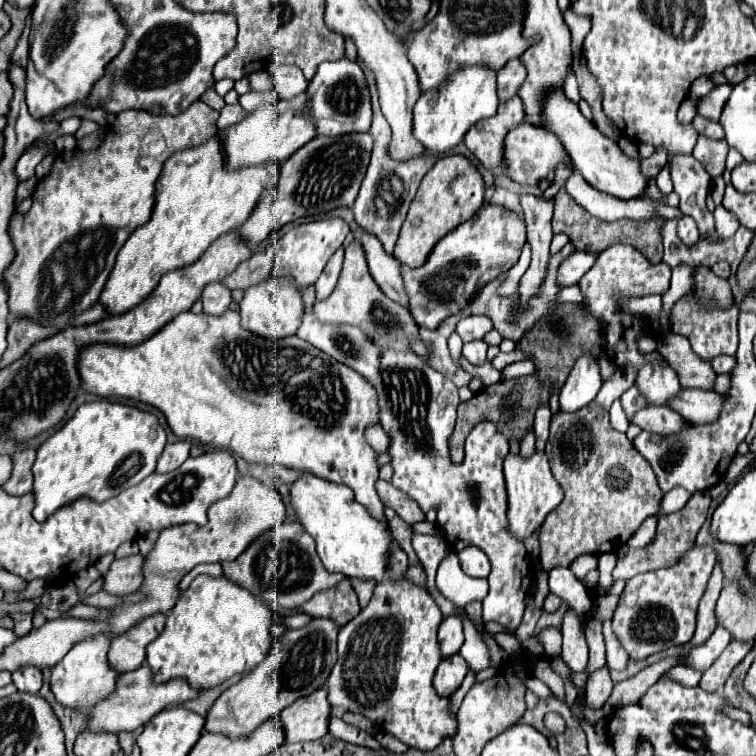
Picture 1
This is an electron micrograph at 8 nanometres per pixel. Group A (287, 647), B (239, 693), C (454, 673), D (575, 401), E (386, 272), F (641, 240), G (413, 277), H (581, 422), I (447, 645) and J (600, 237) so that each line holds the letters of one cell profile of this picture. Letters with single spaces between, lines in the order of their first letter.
A B
C
D
E
F J
G
H
I

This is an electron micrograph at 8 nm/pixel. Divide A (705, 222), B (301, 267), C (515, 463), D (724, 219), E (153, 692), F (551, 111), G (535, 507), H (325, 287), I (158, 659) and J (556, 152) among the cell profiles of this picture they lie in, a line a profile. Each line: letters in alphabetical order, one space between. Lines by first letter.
A
B
C G
D
E
F
H
I
J

